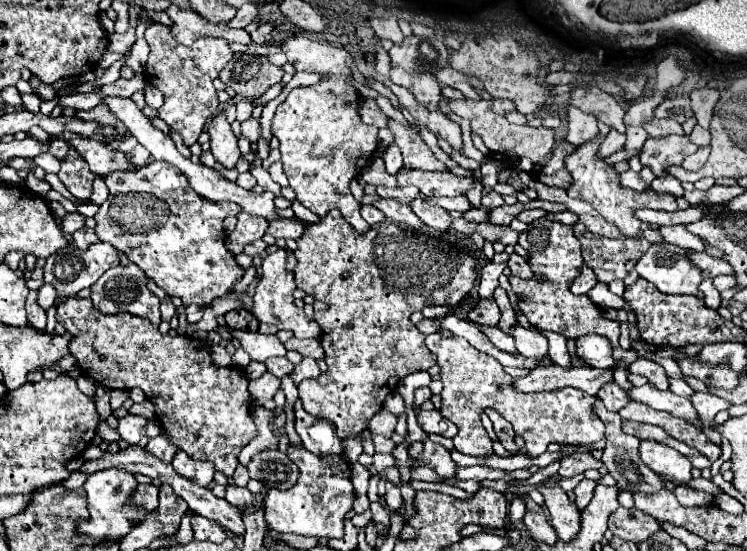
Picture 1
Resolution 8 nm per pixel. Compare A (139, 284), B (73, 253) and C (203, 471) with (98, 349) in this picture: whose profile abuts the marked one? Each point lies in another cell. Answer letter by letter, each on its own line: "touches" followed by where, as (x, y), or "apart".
A: touches (122, 312)
B: touches (67, 298)
C: touches (198, 458)

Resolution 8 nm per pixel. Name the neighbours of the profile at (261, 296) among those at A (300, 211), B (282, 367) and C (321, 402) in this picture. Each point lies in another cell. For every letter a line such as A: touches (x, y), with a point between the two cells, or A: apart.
A: apart
B: apart
C: touches (319, 326)

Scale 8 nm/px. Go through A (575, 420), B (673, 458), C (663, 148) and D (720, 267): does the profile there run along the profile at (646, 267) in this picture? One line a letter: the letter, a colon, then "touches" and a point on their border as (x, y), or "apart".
A: apart
B: apart
C: apart
D: touches (693, 263)

